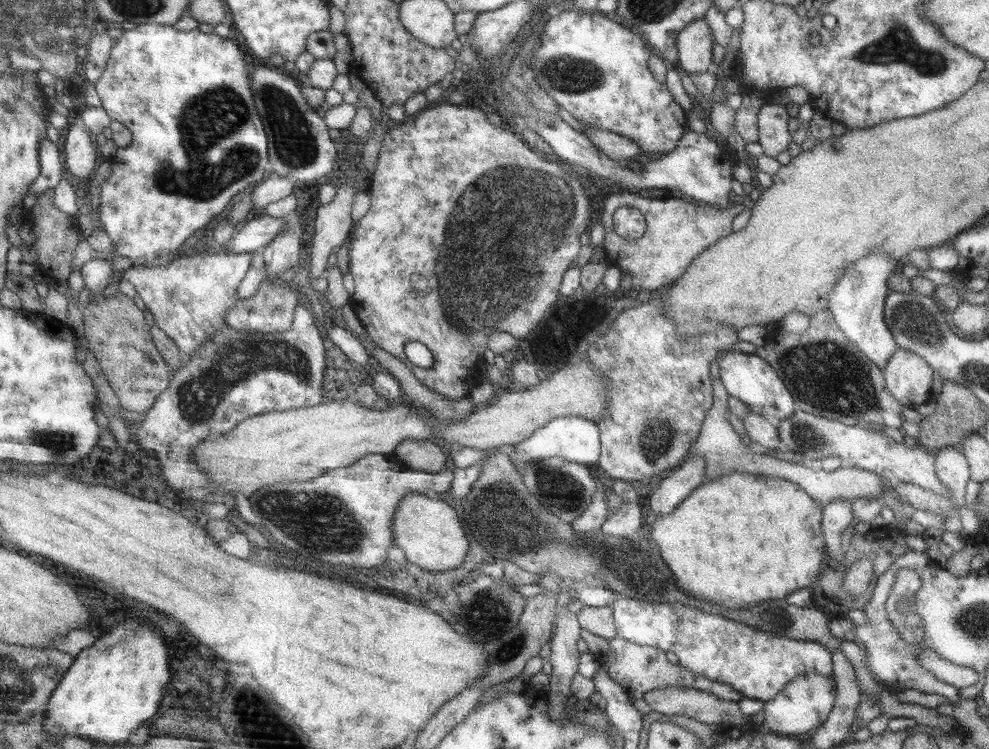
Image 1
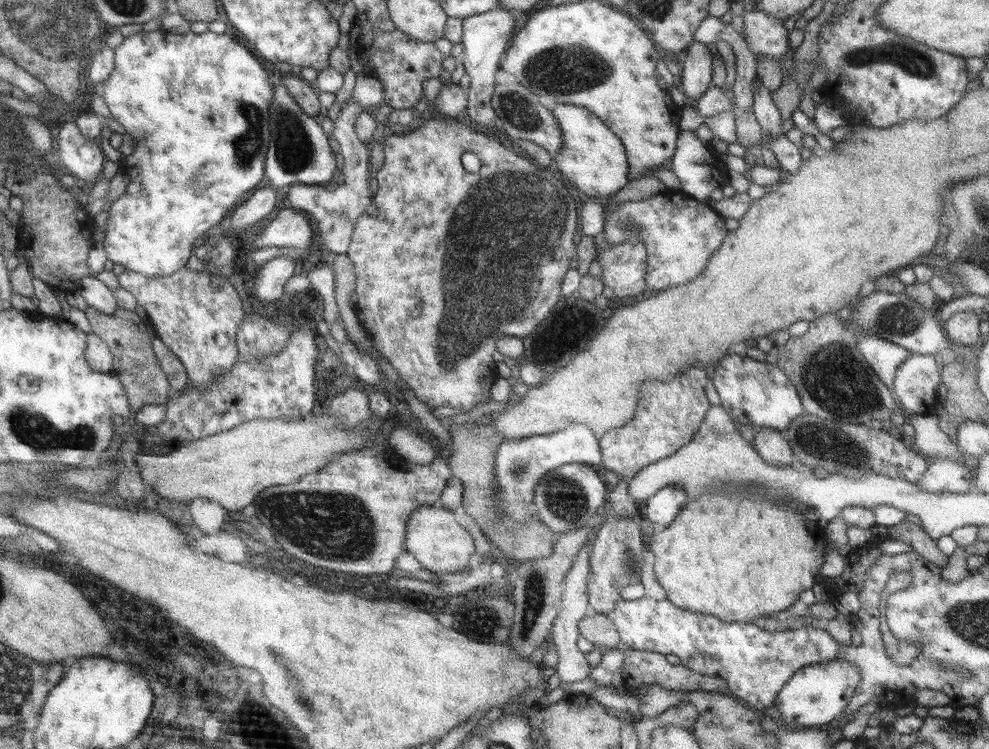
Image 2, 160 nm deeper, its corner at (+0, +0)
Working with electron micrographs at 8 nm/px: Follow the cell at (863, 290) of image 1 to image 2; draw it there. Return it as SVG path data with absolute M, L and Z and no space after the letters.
M861 330L855 334L855 342L857 342L862 357L867 361L867 365L871 367L873 373L893 392L895 371L910 355L910 352L902 346L887 342L875 334Z

